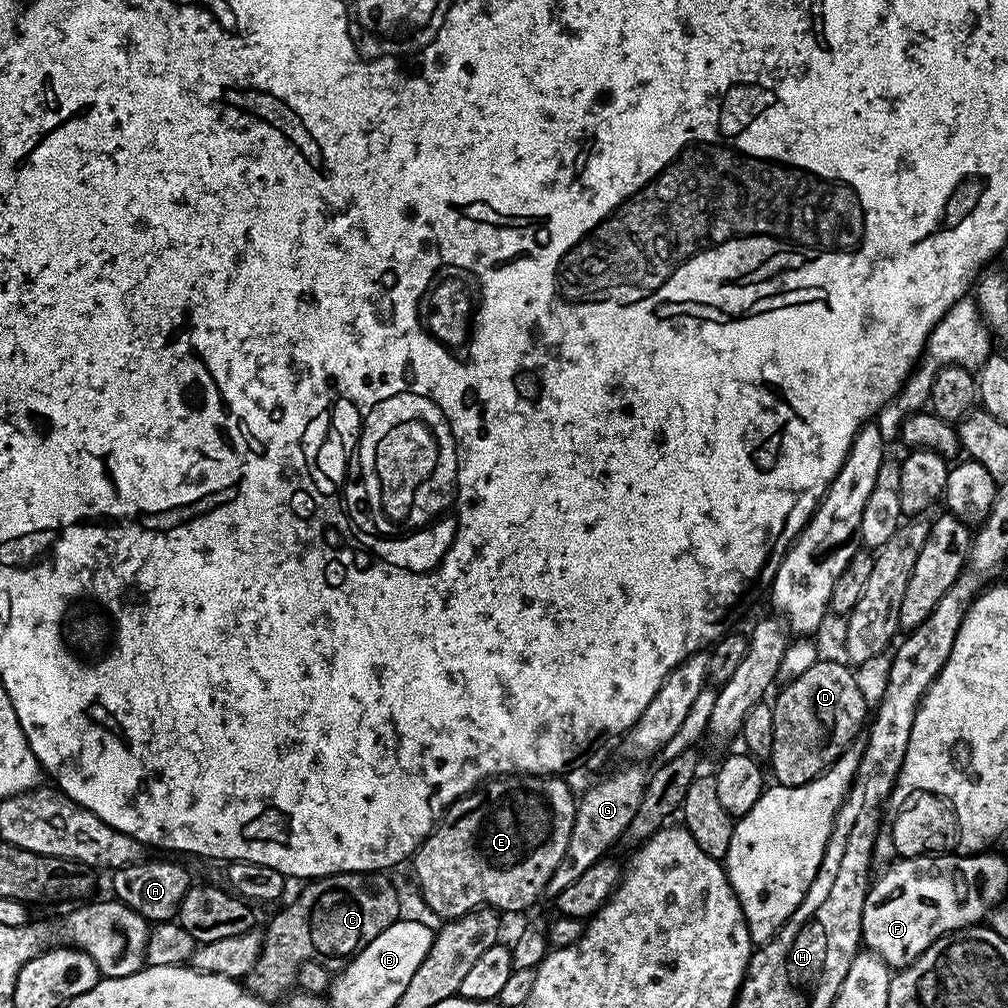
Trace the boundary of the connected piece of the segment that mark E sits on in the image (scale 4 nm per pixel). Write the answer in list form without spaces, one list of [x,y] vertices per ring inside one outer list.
[[[509,774],[499,778],[492,778],[483,786],[463,796],[460,800],[455,800],[448,811],[440,817],[432,833],[420,843],[420,847],[412,853],[410,865],[412,872],[416,875],[416,884],[420,887],[420,896],[424,899],[424,904],[436,916],[441,916],[441,921],[457,920],[459,916],[465,916],[467,912],[475,912],[478,908],[491,908],[504,912],[520,912],[523,908],[528,908],[541,895],[545,895],[550,878],[554,870],[558,870],[558,862],[562,862],[562,854],[566,854],[566,846],[570,842],[570,830],[574,826],[576,817],[577,797],[572,797],[572,788],[566,781],[560,780],[559,775],[555,776],[526,776],[523,774]]]

